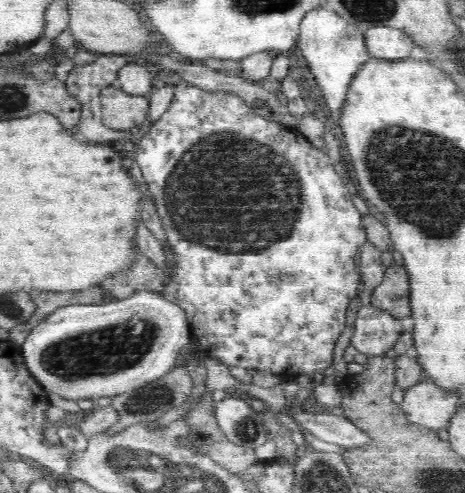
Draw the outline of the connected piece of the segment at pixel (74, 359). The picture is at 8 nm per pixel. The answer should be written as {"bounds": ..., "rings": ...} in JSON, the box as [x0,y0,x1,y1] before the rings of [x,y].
{"bounds":[20,290,192,402],"rings":[[[139,290],[123,299],[108,300],[108,302],[102,302],[100,304],[72,303],[71,305],[64,306],[64,308],[60,308],[60,310],[56,309],[56,312],[52,312],[50,316],[47,316],[30,331],[20,347],[26,368],[46,392],[55,392],[60,395],[60,397],[75,402],[79,399],[91,399],[96,401],[100,397],[112,398],[118,394],[124,394],[124,392],[137,390],[147,382],[152,382],[152,380],[156,380],[160,378],[160,376],[164,376],[167,372],[170,372],[176,366],[176,357],[179,352],[186,349],[188,344],[192,343],[190,330],[191,327],[187,321],[186,313],[180,306],[168,301],[162,292]]]}

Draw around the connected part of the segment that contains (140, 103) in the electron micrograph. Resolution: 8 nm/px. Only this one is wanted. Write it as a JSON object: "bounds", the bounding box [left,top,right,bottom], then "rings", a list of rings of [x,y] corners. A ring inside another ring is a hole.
{"bounds":[99,86,147,132],"rings":[[[110,86],[99,94],[99,103],[102,122],[114,131],[128,132],[134,126],[147,126],[147,96],[131,95]]]}

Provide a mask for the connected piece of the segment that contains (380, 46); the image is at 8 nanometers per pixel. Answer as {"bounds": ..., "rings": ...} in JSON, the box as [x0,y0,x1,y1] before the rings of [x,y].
{"bounds":[365,26,415,61],"rings":[[[375,26],[365,33],[365,44],[370,58],[396,61],[408,58],[415,43],[403,30],[389,26]]]}

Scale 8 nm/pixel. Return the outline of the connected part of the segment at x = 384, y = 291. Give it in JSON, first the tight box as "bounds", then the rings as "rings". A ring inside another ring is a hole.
{"bounds":[370,263,410,319],"rings":[[[394,263],[385,269],[383,281],[372,291],[370,304],[388,311],[397,319],[410,317],[410,295],[407,270]]]}

